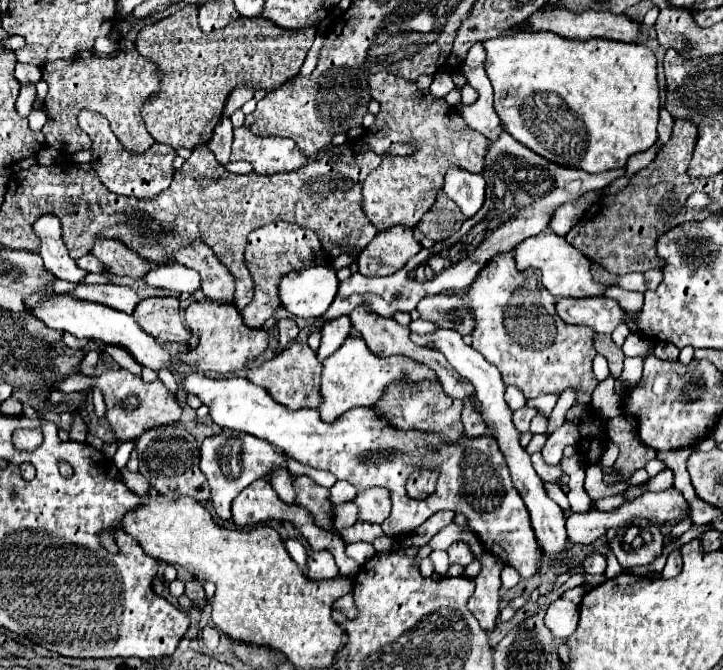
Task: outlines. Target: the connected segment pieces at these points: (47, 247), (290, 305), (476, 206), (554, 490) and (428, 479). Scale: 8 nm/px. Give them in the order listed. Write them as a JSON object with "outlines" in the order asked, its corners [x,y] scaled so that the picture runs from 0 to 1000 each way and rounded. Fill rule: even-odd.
{"outlines":[[[[58,319],[47,331],[47,349],[55,355],[53,379],[61,388],[61,397],[77,409],[83,418],[94,421],[113,421],[119,406],[105,397],[105,391],[94,382],[94,373],[89,367],[86,349],[83,349],[83,325],[72,319]]],[[[429,397],[390,415],[387,448],[412,475],[440,475],[465,445],[467,427],[470,421],[459,397]]],[[[622,248],[611,284],[636,307],[639,319],[650,325],[664,313],[669,301],[669,281],[672,272],[667,260],[653,260],[647,254],[636,254],[633,248]]],[[[754,721],[754,731],[759,742],[769,749],[779,763],[788,758],[783,736],[770,722]]],[[[575,699],[575,701],[573,701],[573,707],[570,707],[570,710],[564,713],[564,719],[562,719],[564,740],[570,740],[570,743],[589,743],[592,737],[598,737],[598,734],[600,734],[603,713],[606,713],[606,707],[603,707],[603,704]]]]}

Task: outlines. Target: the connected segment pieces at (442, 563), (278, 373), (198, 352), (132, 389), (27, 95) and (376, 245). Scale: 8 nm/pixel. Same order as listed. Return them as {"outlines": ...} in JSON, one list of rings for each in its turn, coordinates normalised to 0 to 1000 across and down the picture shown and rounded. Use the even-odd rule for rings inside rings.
{"outlines":[[[[603,821],[603,824],[598,824],[592,833],[598,836],[598,842],[600,842],[600,851],[603,851],[609,860],[617,860],[617,854],[620,854],[620,845],[622,845],[622,839],[620,839],[620,827],[617,827],[617,824],[609,824],[609,821]]],[[[404,513],[398,522],[387,525],[385,531],[379,531],[371,540],[362,540],[360,546],[349,549],[343,555],[343,567],[368,579],[373,585],[373,591],[404,609],[440,609],[445,600],[445,588],[443,588],[443,555],[445,555],[445,543],[437,534],[437,525],[426,516],[426,513]]],[[[293,448],[266,451],[257,460],[257,484],[266,499],[274,501],[274,516],[246,525],[246,540],[271,555],[324,558],[340,543],[351,540],[371,519],[371,496],[365,490],[343,490],[324,454],[307,454]]],[[[152,549],[130,567],[130,576],[138,579],[138,585],[144,588],[147,627],[155,636],[158,648],[160,648],[158,666],[144,666],[141,669],[141,675],[149,684],[155,684],[160,678],[160,672],[169,660],[191,654],[205,639],[213,639],[213,636],[221,636],[221,633],[243,633],[249,618],[252,618],[252,600],[246,597],[243,588],[238,588],[227,576],[224,567],[213,567],[213,570],[205,573],[194,561],[185,561],[172,549],[163,549],[163,552]]],[[[30,125],[22,164],[25,164],[30,173],[39,173],[41,164],[44,164],[44,158],[47,158],[47,149],[50,149],[50,128],[47,128],[47,125]]],[[[542,337],[542,343],[523,346],[495,379],[495,403],[506,412],[537,412],[553,403],[575,376],[581,376],[581,370],[570,343],[562,337]]]]}

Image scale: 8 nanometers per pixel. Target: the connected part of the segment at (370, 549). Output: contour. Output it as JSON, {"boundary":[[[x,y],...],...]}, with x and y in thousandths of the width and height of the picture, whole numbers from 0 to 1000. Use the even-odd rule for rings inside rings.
{"boundary":[[[492,809],[492,812],[481,812],[481,830],[490,833],[495,842],[509,839],[515,830],[520,827],[517,815],[509,809]]]}

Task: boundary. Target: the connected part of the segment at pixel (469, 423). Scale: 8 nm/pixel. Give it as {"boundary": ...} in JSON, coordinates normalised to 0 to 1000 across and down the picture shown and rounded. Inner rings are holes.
{"boundary":[[[642,600],[639,633],[642,633],[642,648],[645,651],[667,651],[667,648],[672,648],[672,633],[664,624],[664,615],[656,606],[647,606],[647,600]]]}

